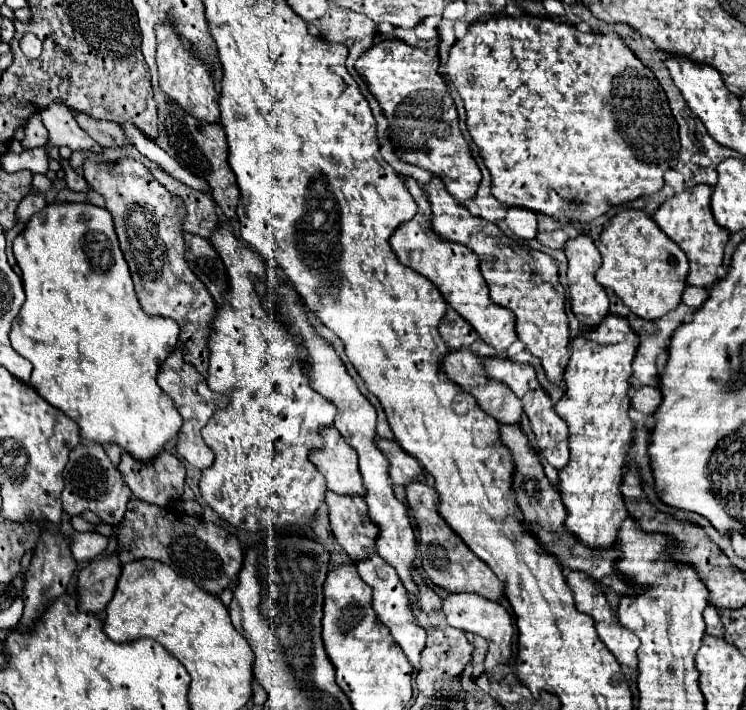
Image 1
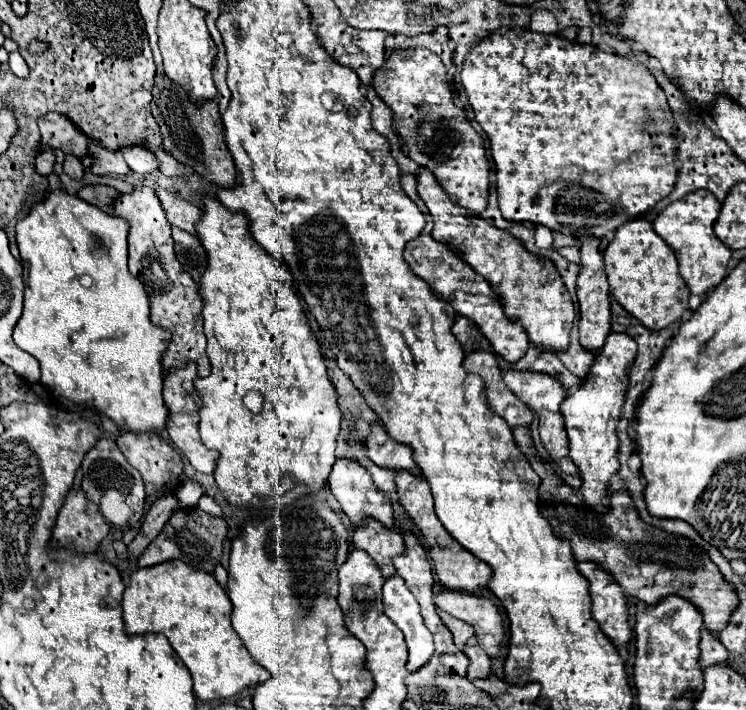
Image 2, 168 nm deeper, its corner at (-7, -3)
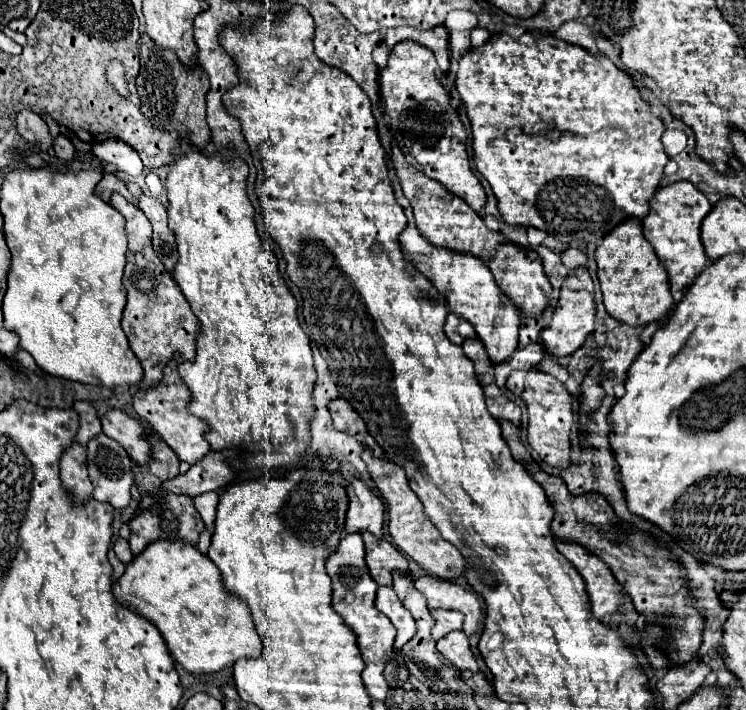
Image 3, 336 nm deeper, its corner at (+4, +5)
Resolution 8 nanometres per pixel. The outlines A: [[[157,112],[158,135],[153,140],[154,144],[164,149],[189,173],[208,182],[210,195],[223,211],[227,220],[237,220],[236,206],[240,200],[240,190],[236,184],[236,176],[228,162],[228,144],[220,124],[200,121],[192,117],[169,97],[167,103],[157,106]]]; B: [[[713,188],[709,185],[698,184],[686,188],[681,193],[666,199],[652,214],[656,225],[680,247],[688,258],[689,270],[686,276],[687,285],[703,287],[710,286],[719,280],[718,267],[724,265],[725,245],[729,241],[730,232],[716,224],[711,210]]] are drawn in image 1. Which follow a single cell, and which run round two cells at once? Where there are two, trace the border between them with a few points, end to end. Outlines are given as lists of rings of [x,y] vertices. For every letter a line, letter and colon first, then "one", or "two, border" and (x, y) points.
A: one
B: one

